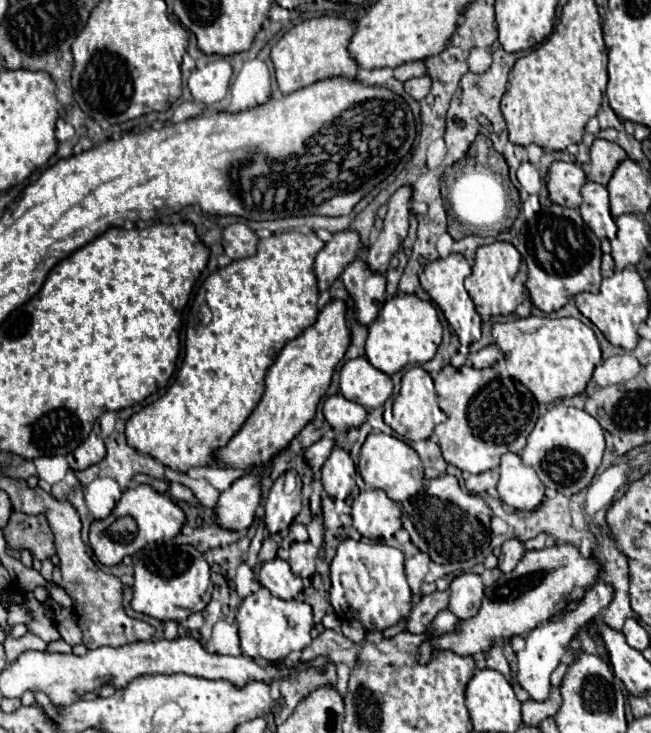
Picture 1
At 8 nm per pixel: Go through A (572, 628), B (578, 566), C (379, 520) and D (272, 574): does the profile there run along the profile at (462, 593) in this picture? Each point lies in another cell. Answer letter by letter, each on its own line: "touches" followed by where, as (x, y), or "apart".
A: apart
B: touches (477, 610)
C: apart
D: apart

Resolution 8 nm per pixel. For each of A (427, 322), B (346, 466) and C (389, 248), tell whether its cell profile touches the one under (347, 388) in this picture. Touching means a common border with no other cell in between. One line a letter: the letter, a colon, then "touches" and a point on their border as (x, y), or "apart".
A: touches (376, 367)
B: apart
C: apart

